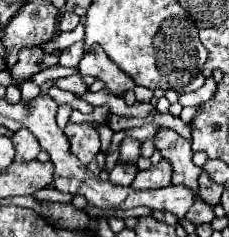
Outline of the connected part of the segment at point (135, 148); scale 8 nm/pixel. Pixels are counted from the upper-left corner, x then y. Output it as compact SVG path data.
M125 137L121 143L121 153L119 153L119 163L127 165L127 163L137 163L137 159L141 157L141 141L133 139L133 137Z

